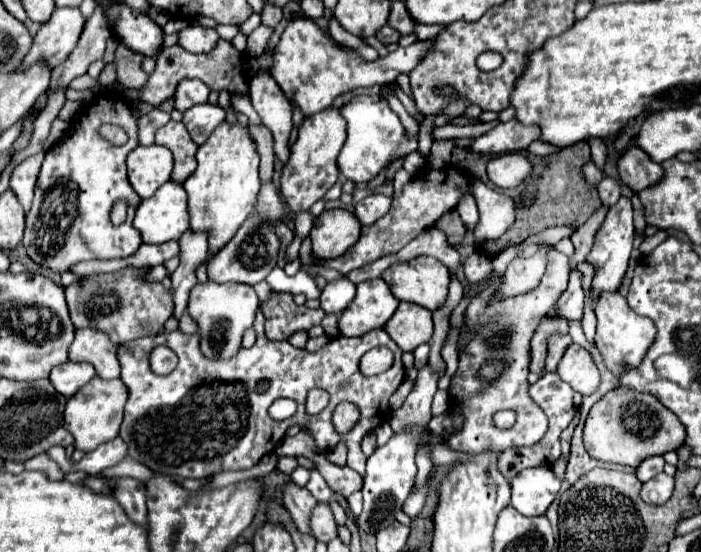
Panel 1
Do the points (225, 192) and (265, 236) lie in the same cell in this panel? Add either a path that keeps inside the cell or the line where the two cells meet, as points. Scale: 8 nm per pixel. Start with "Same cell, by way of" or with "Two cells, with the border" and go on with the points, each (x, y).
Two cells, with the border (209, 257), (220, 251), (225, 246), (225, 243), (228, 243), (235, 236), (235, 233), (248, 219), (248, 216), (251, 215)

